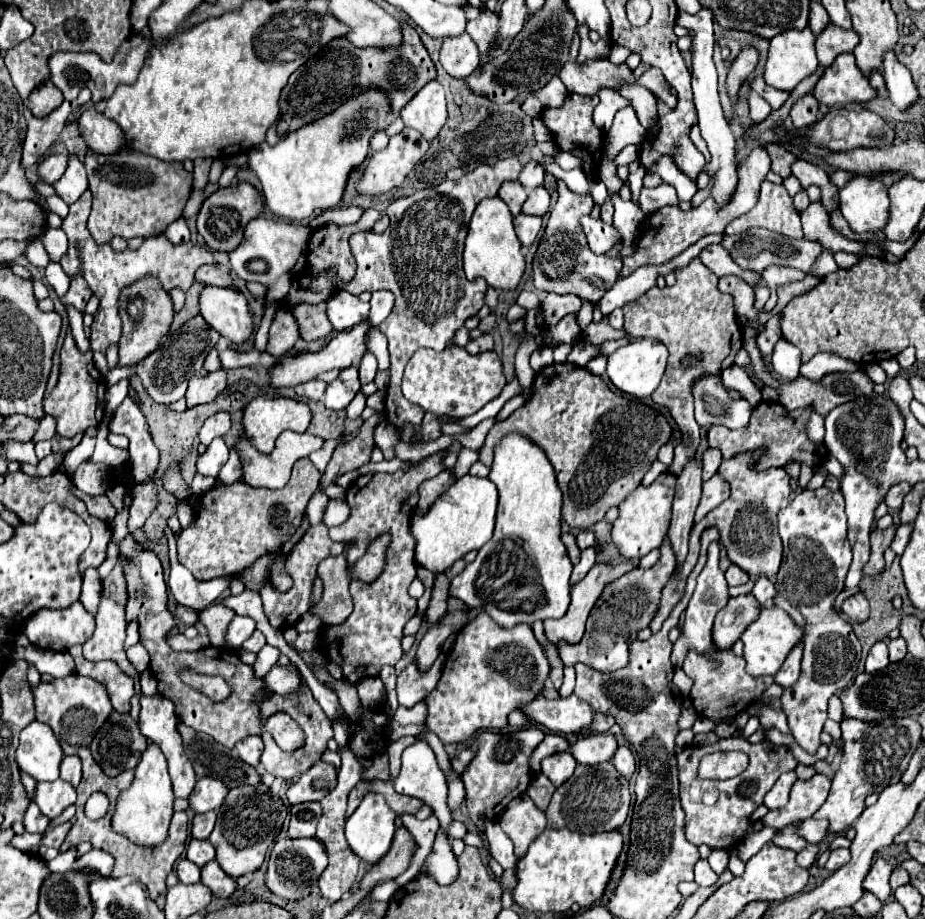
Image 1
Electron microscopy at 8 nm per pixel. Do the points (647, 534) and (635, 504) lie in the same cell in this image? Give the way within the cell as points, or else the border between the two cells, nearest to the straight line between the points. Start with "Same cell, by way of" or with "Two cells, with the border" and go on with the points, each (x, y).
Same cell, by way of (643, 519)

